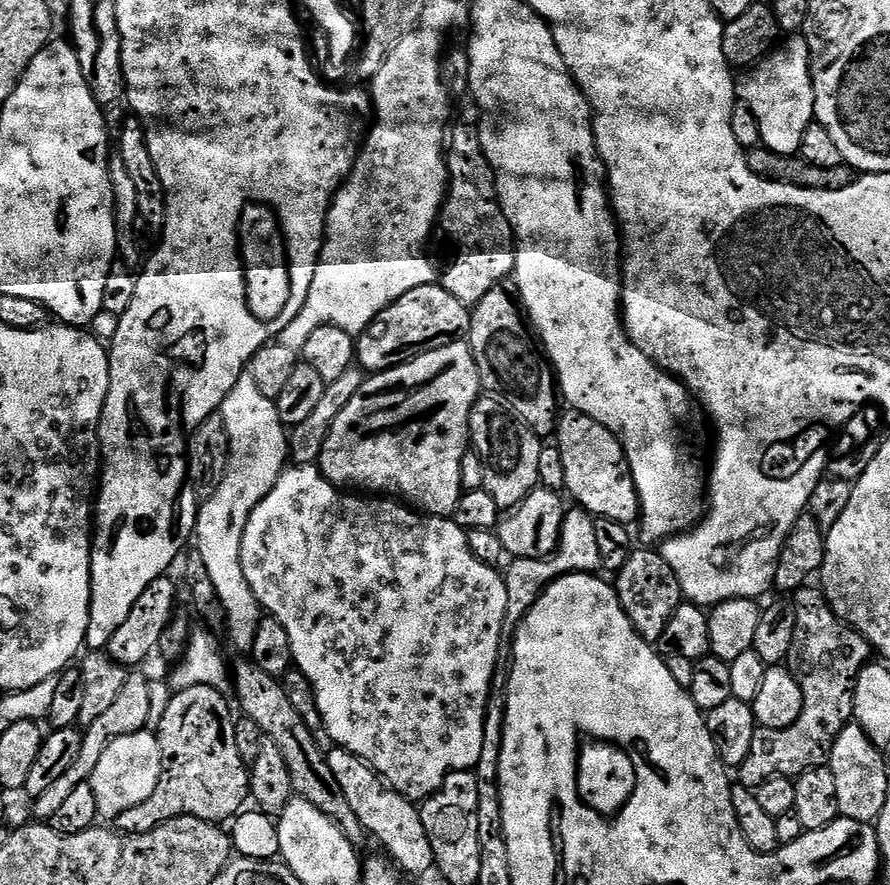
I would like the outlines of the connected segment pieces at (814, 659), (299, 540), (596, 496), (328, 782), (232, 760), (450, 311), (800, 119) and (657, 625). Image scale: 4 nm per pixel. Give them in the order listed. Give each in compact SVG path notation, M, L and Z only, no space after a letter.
M810 587L797 588L791 601L796 611L796 629L787 659L792 675L802 686L802 714L798 714L798 722L782 730L757 727L750 754L746 754L746 762L742 762L738 769L739 783L753 790L766 782L766 778L795 778L806 770L827 765L833 742L853 719L852 691L860 672L870 660L866 637L834 614L819 587Z
M298 464L285 467L274 490L270 490L270 494L254 506L250 522L246 522L246 534L242 534L240 557L242 574L246 574L246 582L250 582L250 590L254 590L261 609L282 622L282 626L286 626L286 634L290 634L295 667L312 684L324 730L329 732L335 747L344 748L365 760L387 787L413 802L427 800L444 785L451 772L475 769L478 758L482 758L488 695L492 692L496 664L502 658L500 639L506 618L506 586L503 575L493 565L483 564L470 550L468 533L459 528L455 520L447 516L423 516L392 498L349 494L330 483L319 467Z
M568 410L565 416L563 413L559 417L554 440L562 454L562 466L566 469L564 488L576 499L573 501L579 507L591 512L593 517L625 526L632 526L640 520L642 493L636 489L624 447L610 430L606 430L606 426L584 412Z
M245 660L233 669L232 684L234 688L236 686L241 713L257 722L265 737L280 749L290 772L293 793L317 806L318 810L322 810L335 821L352 845L363 847L363 843L368 840L367 832L359 822L358 816L350 809L350 802L347 802L341 786L334 780L327 757L320 752L312 732L290 703L283 683L277 677L266 674L255 662Z
M190 686L179 689L175 695L160 716L160 728L155 729L156 740L160 744L158 786L154 786L154 794L150 794L150 798L146 798L142 806L134 806L134 810L118 814L114 821L115 831L125 832L127 836L141 836L179 816L228 822L245 807L244 799L249 799L250 768L242 762L242 754L238 754L238 745L234 743L236 720L232 716L232 708L228 705L227 698L224 697L225 693L210 686Z
M443 283L418 286L386 306L386 310L379 312L370 326L359 333L355 363L368 374L385 372L405 364L407 360L412 360L423 352L463 341L471 325L472 313L469 305L458 302L458 298L454 298L454 294L450 294Z
M796 34L791 37L788 45L777 47L775 51L764 57L747 73L748 76L736 85L736 95L739 103L750 106L750 114L758 118L760 142L763 147L769 148L779 156L796 156L802 146L802 136L814 123L816 111L814 110L814 86L812 85L812 66L808 59L808 41L803 35Z
M637 547L630 554L626 566L622 566L620 571L615 573L614 587L616 597L624 607L636 633L649 642L659 642L662 630L666 630L666 622L670 622L674 610L682 602L678 578L664 561L663 555L659 551L651 552L648 548Z

